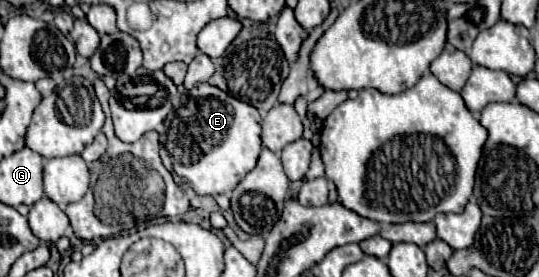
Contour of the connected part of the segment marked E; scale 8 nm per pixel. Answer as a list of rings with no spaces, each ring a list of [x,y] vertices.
[[[198,83],[188,91],[186,101],[170,119],[164,139],[164,163],[198,195],[230,195],[230,191],[256,167],[262,149],[260,125],[262,117],[256,107],[234,99],[218,87]]]

